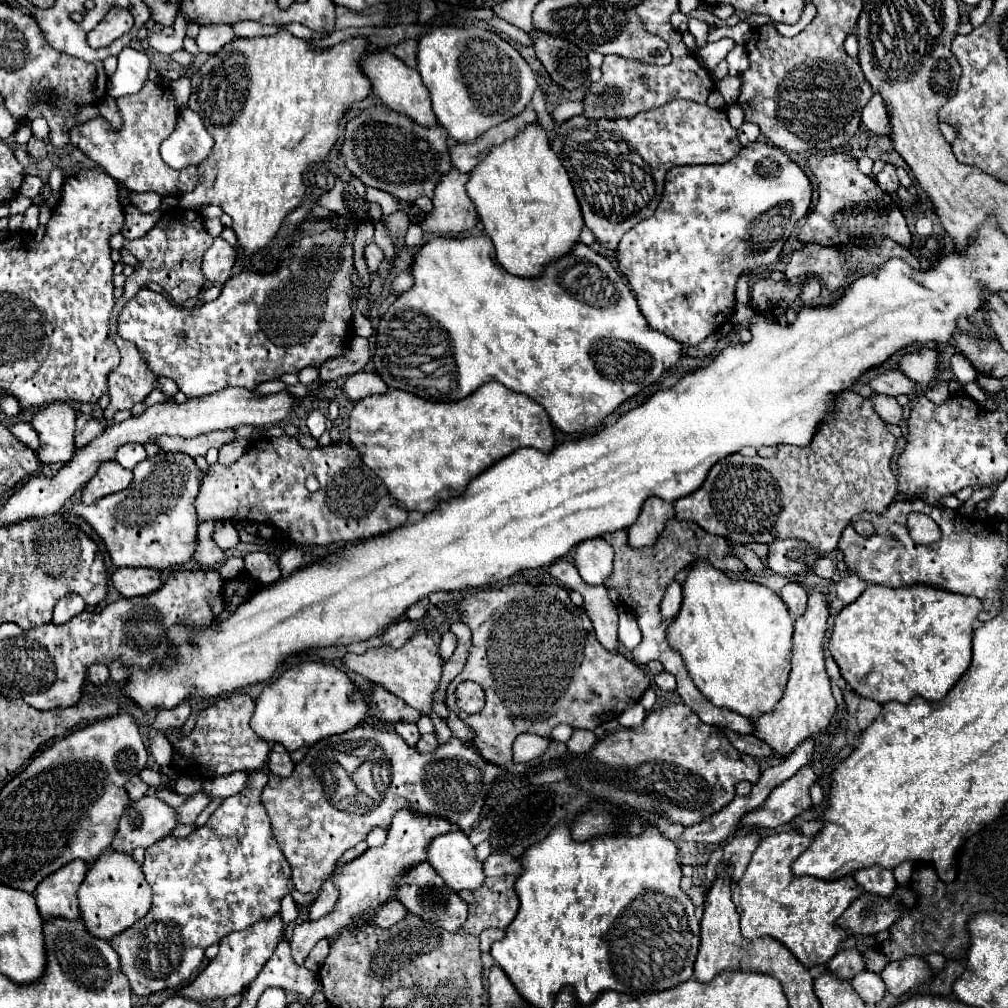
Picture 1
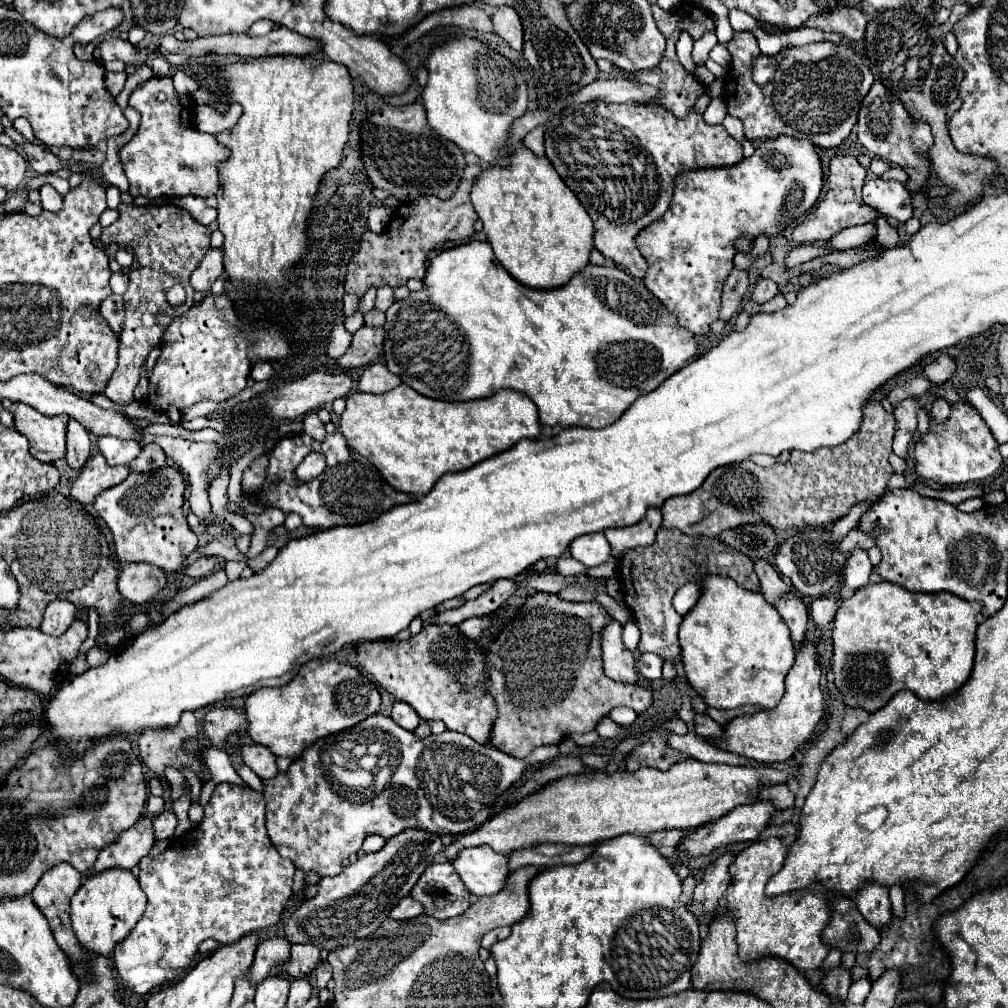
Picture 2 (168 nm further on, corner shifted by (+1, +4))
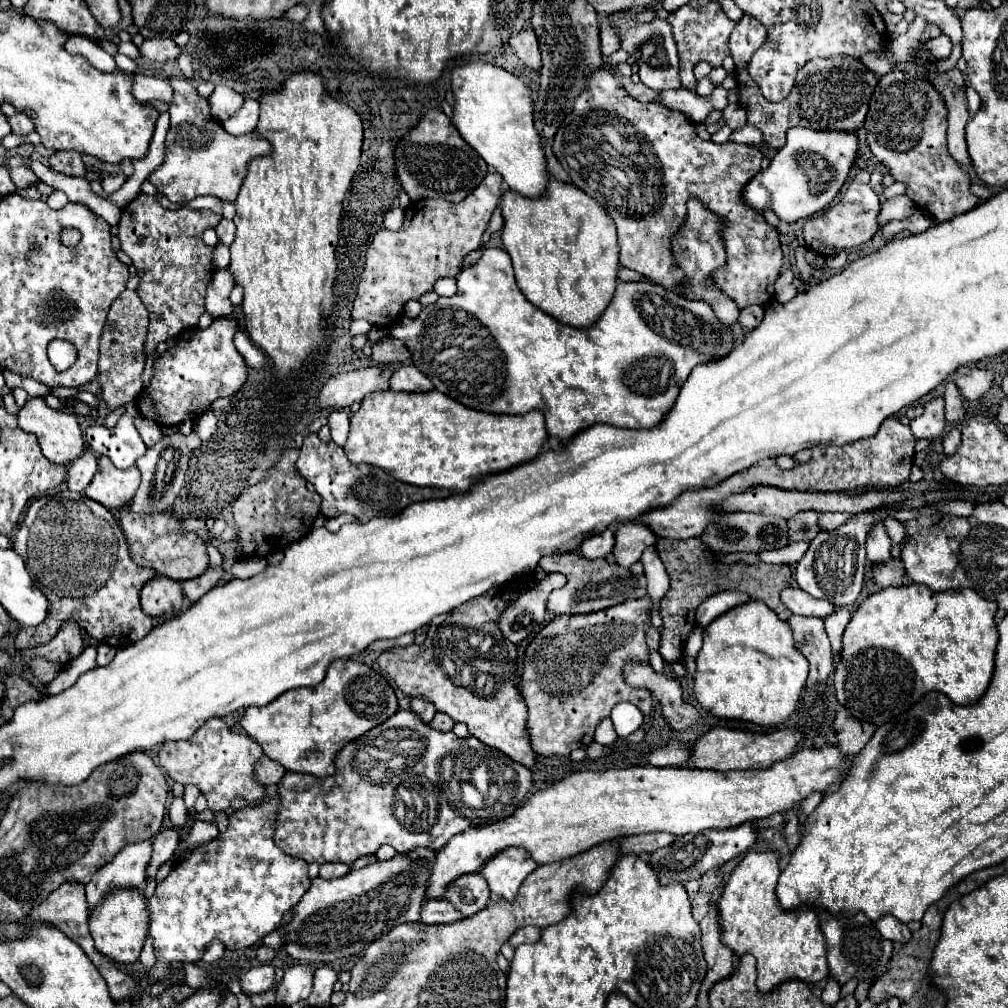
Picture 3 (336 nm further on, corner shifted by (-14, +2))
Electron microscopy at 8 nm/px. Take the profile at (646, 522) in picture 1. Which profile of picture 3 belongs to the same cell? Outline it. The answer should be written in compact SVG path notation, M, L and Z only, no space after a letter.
M634 521L618 523L614 537L616 543L612 555L616 563L624 569L630 569L630 565L640 561L642 551L656 543L656 535L652 535L652 531L642 523L634 523Z

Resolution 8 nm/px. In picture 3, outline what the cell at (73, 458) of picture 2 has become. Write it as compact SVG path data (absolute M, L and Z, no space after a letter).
M92 451L82 453L74 463L70 463L66 473L66 487L70 491L84 491L96 473L96 455Z

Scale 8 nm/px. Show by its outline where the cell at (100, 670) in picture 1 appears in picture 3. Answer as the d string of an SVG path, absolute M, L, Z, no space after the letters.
M98 643L96 651L98 651L98 659L96 659L98 665L108 665L114 659L114 655L116 655L116 649L106 645L106 643Z

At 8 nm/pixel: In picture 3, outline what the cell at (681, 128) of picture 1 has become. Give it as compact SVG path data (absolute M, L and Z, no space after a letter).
M627 62L618 65L606 63L588 79L586 89L576 97L570 117L564 119L562 127L556 131L552 151L560 165L568 171L572 183L596 199L614 219L618 229L620 265L642 273L664 289L686 283L684 271L676 267L672 257L672 235L676 235L686 221L686 201L690 197L698 197L700 203L704 203L704 207L716 213L724 223L724 231L720 233L726 249L726 265L712 273L712 283L734 299L740 309L748 305L766 305L774 299L774 283L782 269L780 239L776 227L768 225L760 211L748 207L742 199L746 183L760 171L760 149L738 143L718 145L702 141L694 131L694 123L686 119L684 113L632 99L618 81L618 74L630 77L633 74L631 65Z

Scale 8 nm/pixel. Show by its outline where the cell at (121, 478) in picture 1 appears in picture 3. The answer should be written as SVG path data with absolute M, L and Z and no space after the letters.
M98 457L98 471L86 487L86 497L98 501L106 509L120 509L132 501L136 487L140 485L138 467L116 469L108 457Z

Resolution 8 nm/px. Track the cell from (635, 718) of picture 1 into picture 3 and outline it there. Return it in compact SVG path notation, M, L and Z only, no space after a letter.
M618 703L612 709L612 723L618 737L628 737L630 733L634 733L642 725L642 719L642 711L638 707L632 707L630 703Z

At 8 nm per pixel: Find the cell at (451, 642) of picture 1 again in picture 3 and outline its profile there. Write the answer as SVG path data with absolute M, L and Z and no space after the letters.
M548 573L538 585L530 587L520 595L508 611L500 617L500 629L504 637L508 637L512 643L520 643L526 637L536 635L542 629L542 621L546 623L546 599L552 589L564 587L566 579L560 573Z

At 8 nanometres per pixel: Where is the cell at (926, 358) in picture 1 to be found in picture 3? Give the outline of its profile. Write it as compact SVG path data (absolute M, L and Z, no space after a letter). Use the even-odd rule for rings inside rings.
M974 365L964 367L964 369L956 371L956 375L954 375L954 383L958 385L958 389L962 391L964 399L968 399L968 401L980 399L992 387L992 381L994 381L992 371L978 369ZM984 385L986 385L986 389L984 389Z

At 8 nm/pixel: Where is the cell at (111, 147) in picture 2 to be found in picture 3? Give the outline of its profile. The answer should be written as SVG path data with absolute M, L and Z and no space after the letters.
M108 175L108 177L102 181L102 189L104 189L106 193L114 193L114 191L118 191L118 189L122 187L124 181L126 181L126 177L122 177L122 175Z

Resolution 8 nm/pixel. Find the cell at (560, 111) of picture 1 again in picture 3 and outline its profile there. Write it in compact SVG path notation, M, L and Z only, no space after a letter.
M715 87L709 97L700 97L698 93L688 89L662 91L660 101L662 105L684 113L692 123L702 123L712 111L722 111L728 105L726 93L728 91L724 87Z

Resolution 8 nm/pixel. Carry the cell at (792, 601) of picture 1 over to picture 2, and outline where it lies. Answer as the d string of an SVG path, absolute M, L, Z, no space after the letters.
M787 593L785 597L781 597L777 601L775 607L791 629L791 639L793 639L795 649L799 649L799 645L801 645L805 633L807 633L807 623L809 623L809 613L807 613L805 603L801 601L799 595Z

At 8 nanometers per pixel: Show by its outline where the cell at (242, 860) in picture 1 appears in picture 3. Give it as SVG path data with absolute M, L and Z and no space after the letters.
M274 797L270 801L264 801L258 807L238 809L230 817L230 825L224 833L200 845L196 851L188 853L186 859L176 863L170 875L156 885L156 893L148 903L150 937L154 939L154 955L158 959L156 967L146 973L152 983L164 981L168 977L170 973L168 965L172 961L198 963L202 959L204 947L212 939L220 939L226 945L226 949L232 949L232 951L252 947L264 935L278 929L284 913L290 911L308 891L310 887L308 863L304 863L302 859L284 855L284 851L280 851L274 845L272 835L274 835L278 807L280 807L280 801L278 797Z

